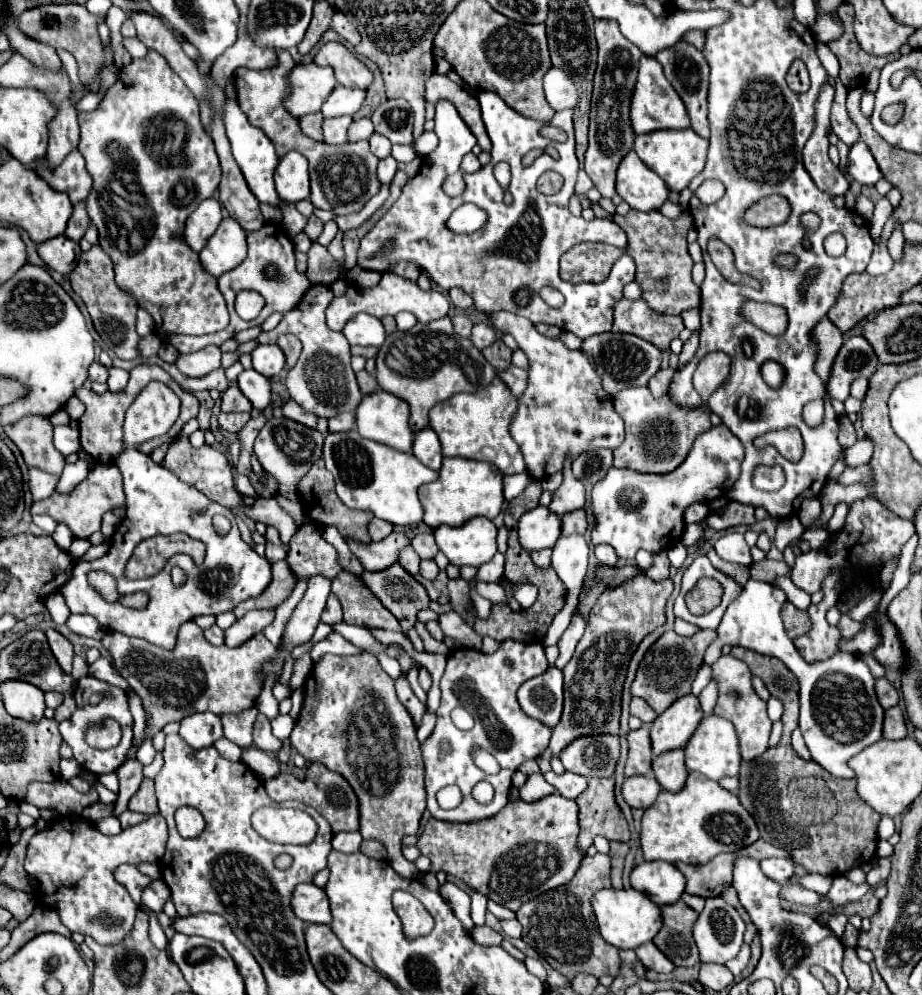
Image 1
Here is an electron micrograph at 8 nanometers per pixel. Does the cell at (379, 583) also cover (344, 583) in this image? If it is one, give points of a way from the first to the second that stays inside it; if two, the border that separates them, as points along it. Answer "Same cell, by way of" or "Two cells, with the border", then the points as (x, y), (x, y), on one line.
Two cells, with the border (361, 577), (365, 586), (369, 587), (369, 590), (380, 599), (384, 607), (396, 617), (398, 622)

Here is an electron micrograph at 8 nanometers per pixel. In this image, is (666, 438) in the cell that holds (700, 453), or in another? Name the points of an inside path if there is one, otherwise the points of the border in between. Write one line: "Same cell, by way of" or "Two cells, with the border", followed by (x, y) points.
Two cells, with the border (647, 473), (666, 474), (670, 473), (670, 471), (675, 471), (688, 456), (696, 437), (713, 426)

